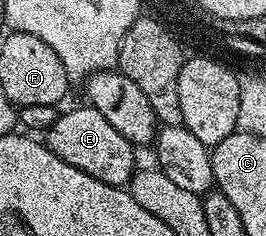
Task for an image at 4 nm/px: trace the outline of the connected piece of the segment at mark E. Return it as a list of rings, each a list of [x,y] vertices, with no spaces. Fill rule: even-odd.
[[[91,105],[83,106],[76,107],[73,111],[65,110],[58,117],[57,123],[46,132],[48,147],[55,155],[62,157],[62,161],[66,161],[66,165],[74,165],[74,169],[82,169],[82,173],[90,173],[90,177],[98,177],[98,181],[102,181],[106,185],[124,187],[131,184],[132,177],[138,170],[137,148],[133,147],[130,141],[126,141],[126,137],[122,137],[118,133],[118,129],[114,129],[114,125],[110,125],[110,121],[106,121],[106,117],[102,117],[102,113],[98,113],[98,109],[94,109]]]

